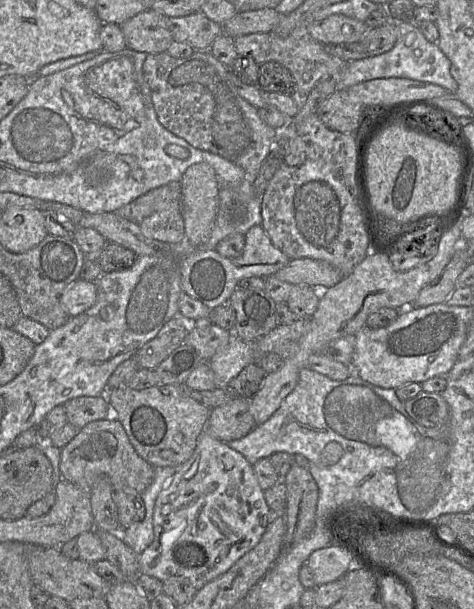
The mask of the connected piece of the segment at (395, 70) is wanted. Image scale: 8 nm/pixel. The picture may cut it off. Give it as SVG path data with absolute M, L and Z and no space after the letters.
M392 22L397 24L398 39L395 46L380 55L347 63L344 77L338 84L338 89L348 89L361 82L382 78L407 78L421 82L439 85L455 94L458 84L450 73L450 60L438 45L429 42L421 33L416 23Z

